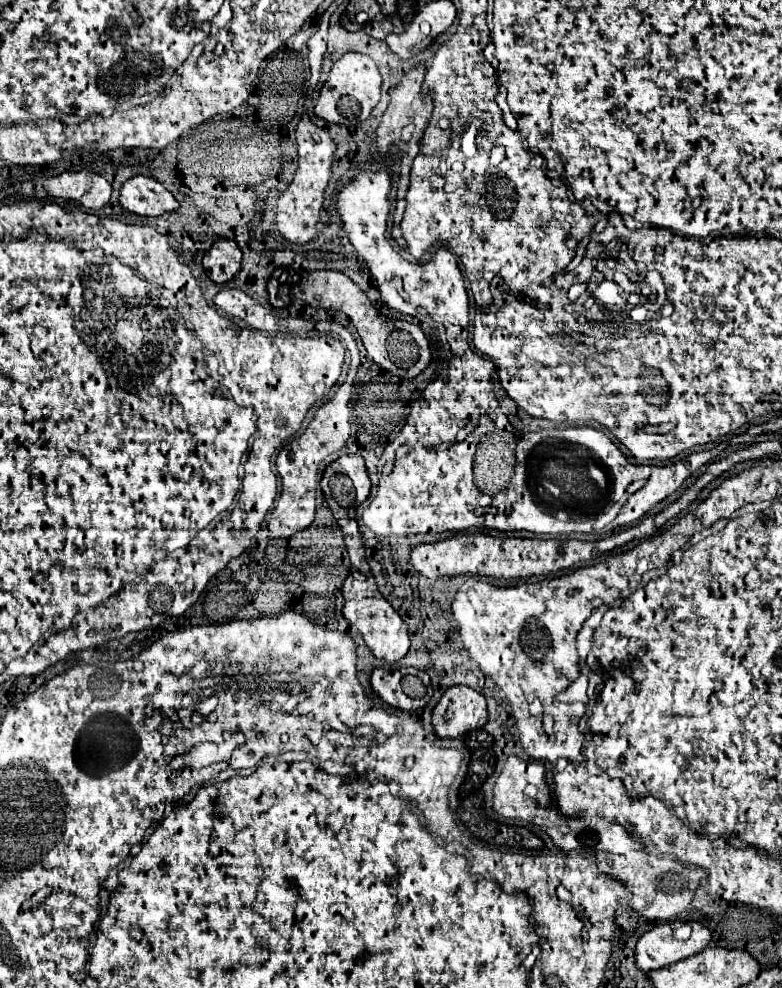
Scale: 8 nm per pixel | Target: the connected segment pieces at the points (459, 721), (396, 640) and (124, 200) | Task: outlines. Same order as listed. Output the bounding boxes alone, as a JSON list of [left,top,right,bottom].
[[433,687,487,737],[343,539,411,663],[121,175,179,217]]

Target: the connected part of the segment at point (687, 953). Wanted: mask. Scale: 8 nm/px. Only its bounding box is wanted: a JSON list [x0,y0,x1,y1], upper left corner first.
[635,921,711,971]

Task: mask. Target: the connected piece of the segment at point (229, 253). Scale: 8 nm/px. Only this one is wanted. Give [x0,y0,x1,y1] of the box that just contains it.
[203,239,241,285]

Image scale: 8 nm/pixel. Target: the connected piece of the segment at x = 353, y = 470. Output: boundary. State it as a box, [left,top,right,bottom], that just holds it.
[321,455,371,509]

